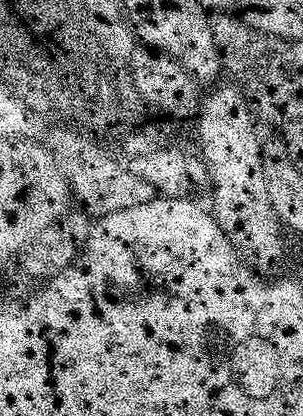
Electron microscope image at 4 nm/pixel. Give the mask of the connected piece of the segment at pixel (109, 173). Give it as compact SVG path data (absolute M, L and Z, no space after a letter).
M66 126L51 132L48 145L68 180L71 195L77 201L78 198L82 201L80 206L85 213L101 216L108 212L120 212L120 208L136 208L139 204L148 204L148 200L156 197L152 184L141 176L135 176L123 159L109 154L100 143L88 138L90 136L87 133Z

